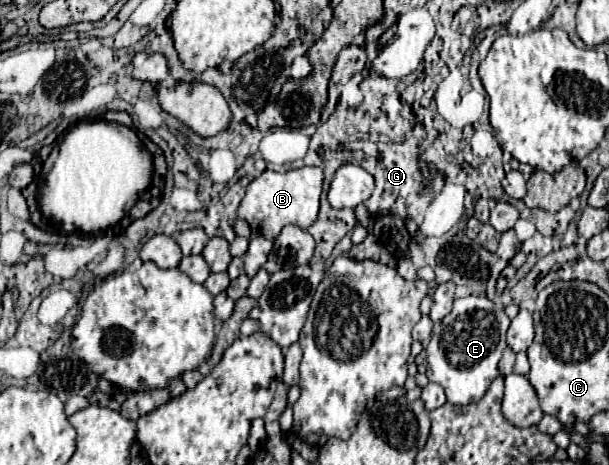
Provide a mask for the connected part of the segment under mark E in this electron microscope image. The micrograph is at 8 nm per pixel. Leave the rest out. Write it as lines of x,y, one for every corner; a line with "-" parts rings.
465,296
455,298
453,310
435,324
429,342
425,344
427,354
427,378
445,390
447,402
471,404
479,402
487,392
489,384
501,374
499,360
507,348
505,334
509,318
501,306
491,302
487,296

